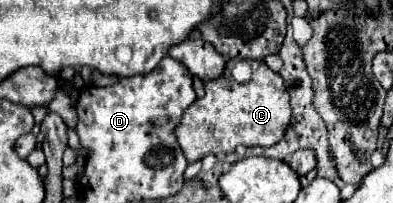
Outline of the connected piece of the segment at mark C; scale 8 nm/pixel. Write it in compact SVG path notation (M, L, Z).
M252 60L252 78L246 84L238 84L232 78L230 66L224 70L224 74L218 80L206 82L206 96L198 98L182 116L180 126L176 128L178 142L184 150L184 156L188 162L202 160L210 152L232 152L236 146L272 146L284 138L284 132L288 130L290 118L292 118L292 108L290 108L290 96L284 86L284 80L280 74L272 72L264 62Z

